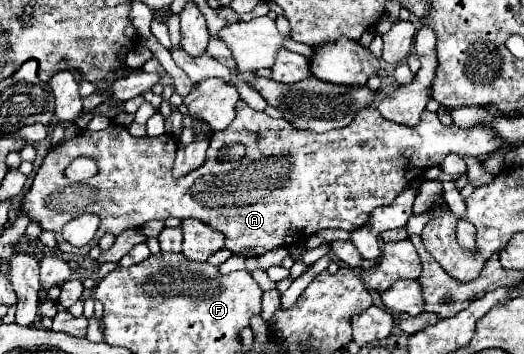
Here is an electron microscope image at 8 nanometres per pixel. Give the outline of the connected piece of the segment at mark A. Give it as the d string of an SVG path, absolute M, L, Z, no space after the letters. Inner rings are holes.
M241 103L241 105L237 105L237 117L233 119L233 123L231 123L227 129L223 129L223 131L211 133L211 145L209 145L209 149L207 149L207 161L205 161L201 167L197 167L195 171L191 171L189 175L183 175L183 177L179 177L179 179L171 175L171 171L173 171L173 161L175 161L175 151L177 151L177 141L175 141L173 135L167 135L167 133L165 133L165 135L159 135L159 137L131 137L131 135L127 133L127 129L125 129L123 125L117 125L117 123L111 123L111 125L109 125L107 129L103 129L103 131L81 131L75 139L71 139L71 141L67 141L65 145L59 145L55 151L49 151L49 153L47 153L47 157L43 159L41 169L39 169L37 175L35 175L35 181L33 181L33 185L31 185L31 191L29 191L29 193L25 195L25 199L23 199L21 209L27 211L27 213L31 215L33 221L39 221L43 229L49 229L49 231L55 233L57 245L59 245L61 251L73 253L73 255L87 255L87 253L89 253L89 247L95 247L95 245L99 243L99 239L101 239L105 233L119 235L119 233L123 233L125 229L143 227L143 225L145 225L147 221L151 221L151 219L161 219L161 221L165 221L167 217L179 217L179 219L193 217L193 219L203 221L203 223L209 225L211 229L221 231L221 233L225 235L225 249L229 249L233 255L241 255L241 257L261 257L261 255L265 255L267 251L277 249L277 247L283 247L283 245L301 245L301 243L305 243L311 235L315 235L317 231L323 231L323 229L345 229L345 231L355 231L355 229L363 227L363 225L369 221L373 209L391 205L391 203L397 199L397 195L403 193L403 189L407 187L407 183L415 181L415 177L419 177L429 165L441 165L443 159L445 159L449 153L455 153L455 155L459 155L459 157L463 157L463 159L465 159L465 157L479 157L479 155L485 155L485 153L493 153L495 149L501 149L503 145L505 145L505 143L503 143L501 139L497 139L497 135L493 135L493 131L489 131L489 127L469 127L469 129L459 129L459 127L455 127L455 125L443 127L443 125L439 123L439 119L437 119L437 113L429 113L429 111L423 111L423 113L421 113L419 125L409 127L409 125L399 125L399 123L387 121L387 119L381 117L377 109L367 107L367 109L357 111L355 117L353 117L353 121L351 121L347 127L343 127L343 129L333 129L333 131L327 131L327 133L315 133L315 131L307 131L307 129L305 129L305 131L299 131L299 129L295 129L287 119L273 119L273 117L269 117L265 111L255 111L255 109L251 109L249 105ZM253 133L259 133L259 135L261 135L261 141L253 141ZM229 141L239 141L239 143L243 143L243 145L247 147L247 157L245 157L243 161L239 161L239 163L227 163L227 165L221 163L221 161L217 161L217 151L219 151L221 143L229 143ZM77 157L89 157L89 159L93 159L93 161L97 163L97 167L99 167L99 173L93 175L91 179L83 181L83 183L71 183L71 181L63 175L63 169L65 169L73 159L77 159ZM83 213L95 213L95 215L99 215L99 217L101 217L101 225L99 225L99 231L97 231L95 239L93 239L89 245L85 245L85 247L73 247L73 245L69 245L69 243L63 239L61 229L63 229L69 221L77 219L77 217L83 215Z

